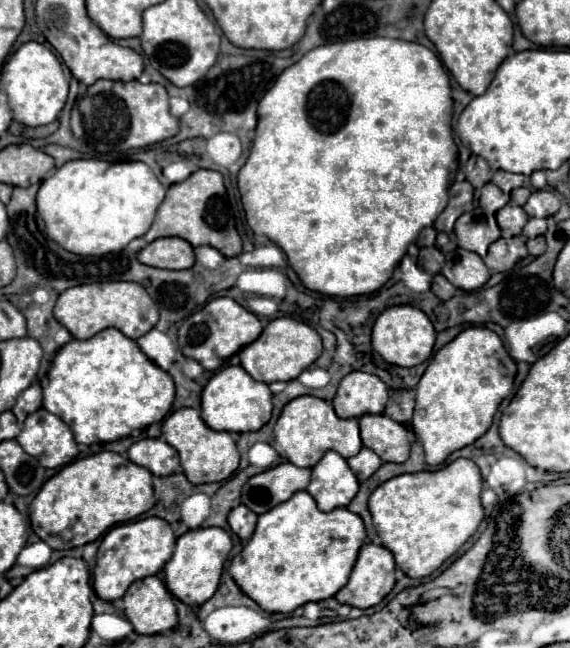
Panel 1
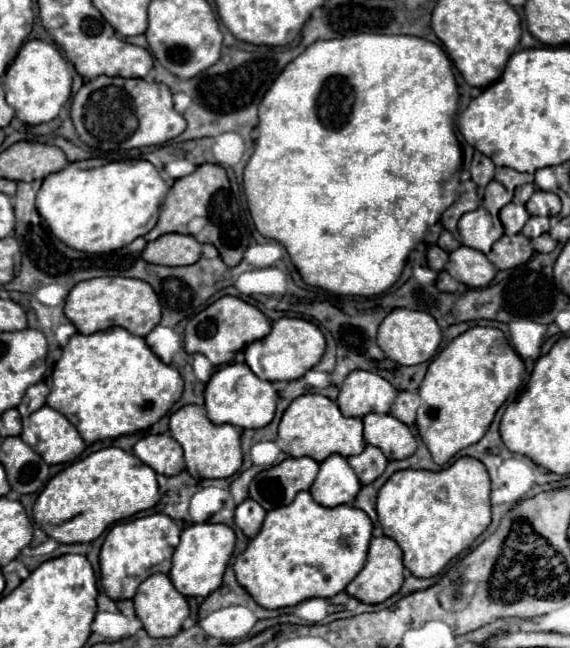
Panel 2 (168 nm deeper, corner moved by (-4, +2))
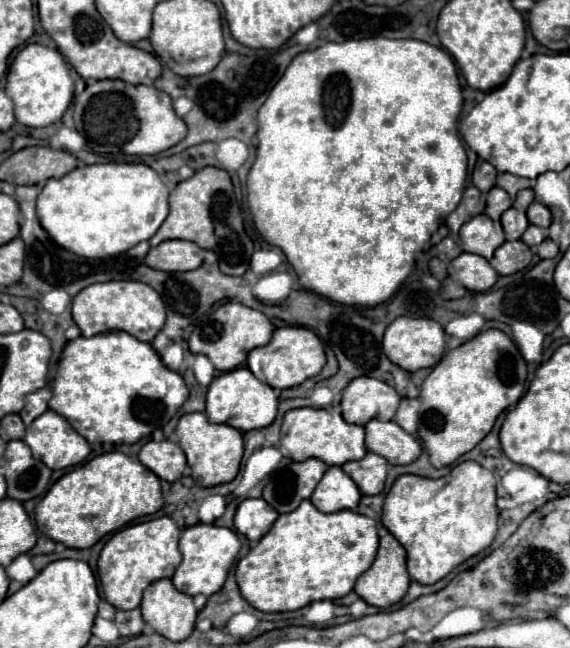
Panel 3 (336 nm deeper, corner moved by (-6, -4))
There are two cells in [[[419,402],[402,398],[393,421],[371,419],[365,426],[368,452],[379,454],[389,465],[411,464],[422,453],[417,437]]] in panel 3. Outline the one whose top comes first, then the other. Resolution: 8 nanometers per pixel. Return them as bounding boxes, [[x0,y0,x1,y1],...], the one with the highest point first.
[[393,398,419,436],[365,419,423,465]]

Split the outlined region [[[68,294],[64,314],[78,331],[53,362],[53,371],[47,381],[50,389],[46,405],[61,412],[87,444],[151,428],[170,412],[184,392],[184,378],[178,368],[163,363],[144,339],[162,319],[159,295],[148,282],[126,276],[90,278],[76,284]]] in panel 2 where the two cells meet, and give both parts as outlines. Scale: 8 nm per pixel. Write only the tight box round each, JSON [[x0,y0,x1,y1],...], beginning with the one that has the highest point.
[[64,276,162,337],[46,326,184,444]]

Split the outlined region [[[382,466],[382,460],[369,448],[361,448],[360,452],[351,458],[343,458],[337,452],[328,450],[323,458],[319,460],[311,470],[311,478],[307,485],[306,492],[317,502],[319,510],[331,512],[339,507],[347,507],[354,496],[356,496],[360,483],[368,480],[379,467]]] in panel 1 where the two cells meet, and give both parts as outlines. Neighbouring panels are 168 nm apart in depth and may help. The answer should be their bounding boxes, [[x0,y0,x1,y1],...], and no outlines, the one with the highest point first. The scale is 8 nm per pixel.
[[347,448,382,482],[306,450,360,512]]

